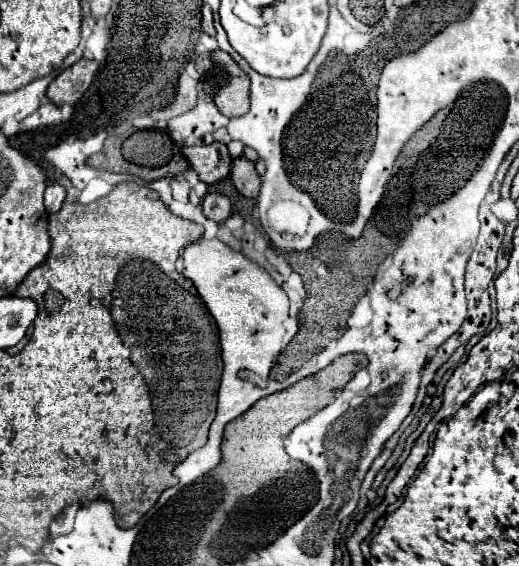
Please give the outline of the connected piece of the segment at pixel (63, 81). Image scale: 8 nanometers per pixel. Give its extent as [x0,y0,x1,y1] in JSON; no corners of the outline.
[47,59,99,107]

